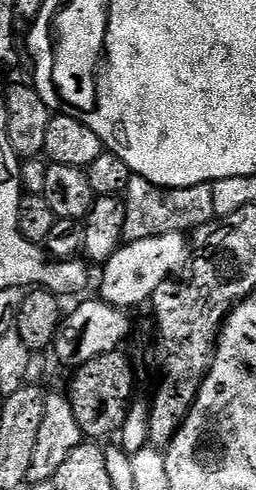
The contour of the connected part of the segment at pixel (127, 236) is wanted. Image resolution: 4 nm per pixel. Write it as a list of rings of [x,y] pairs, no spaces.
[[[141,175],[135,176],[134,192],[136,201],[125,200],[126,220],[123,229],[124,243],[136,240],[148,240],[150,237],[161,236],[162,233],[181,233],[201,227],[214,219],[215,211],[210,183],[188,187],[160,188]]]

